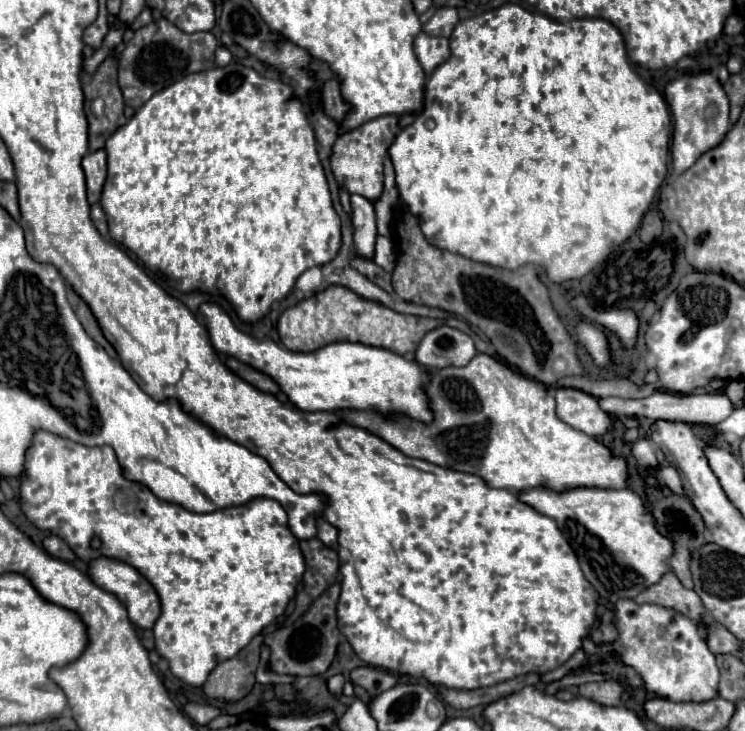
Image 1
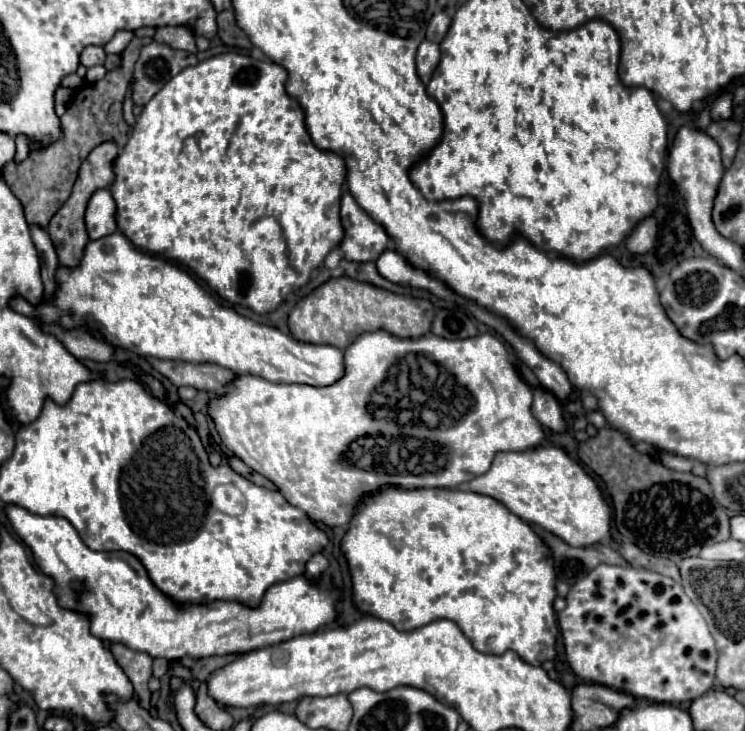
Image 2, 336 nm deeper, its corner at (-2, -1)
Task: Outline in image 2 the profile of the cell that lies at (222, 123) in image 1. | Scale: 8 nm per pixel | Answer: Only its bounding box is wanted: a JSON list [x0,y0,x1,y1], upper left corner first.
[111,52,347,314]

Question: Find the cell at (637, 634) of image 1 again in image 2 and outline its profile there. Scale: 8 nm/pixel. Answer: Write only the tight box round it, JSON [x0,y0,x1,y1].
[557,564,717,704]

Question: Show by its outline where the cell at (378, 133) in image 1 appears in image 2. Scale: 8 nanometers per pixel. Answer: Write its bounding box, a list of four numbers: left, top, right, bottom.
[341,192,389,262]

